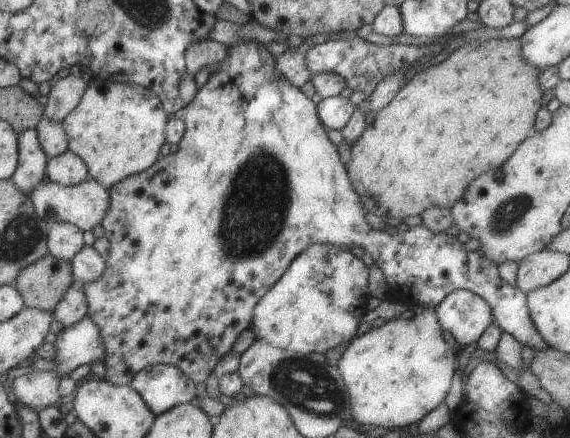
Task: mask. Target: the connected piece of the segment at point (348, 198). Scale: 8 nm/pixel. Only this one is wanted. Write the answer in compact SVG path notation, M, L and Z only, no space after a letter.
M244 39L229 44L226 56L217 62L215 71L209 73L206 82L196 89L192 100L184 105L185 129L179 140L179 150L156 161L148 170L125 178L111 190L111 209L103 220L105 236L110 242L107 256L107 267L104 276L96 282L80 284L85 290L89 300L89 315L98 324L105 346L105 375L103 379L115 385L130 385L133 378L141 371L155 364L177 366L184 374L188 375L196 384L202 383L209 373L213 372L214 365L222 358L234 344L234 340L242 330L248 329L251 324L254 305L266 294L266 291L280 278L288 268L290 261L311 244L343 246L356 252L366 250L374 264L380 268L386 288L396 292L398 299L406 300L412 307L426 304L436 307L437 304L453 290L466 289L483 298L490 306L494 323L501 331L511 334L522 346L528 346L533 351L548 348L546 341L533 325L526 304L526 295L520 289L507 285L497 273L497 266L481 256L478 251L466 252L463 244L456 240L456 236L442 233L431 233L424 225L414 227L401 227L395 235L390 235L383 230L372 229L364 221L359 196L349 181L346 166L340 162L336 146L327 137L326 128L317 117L315 98L309 99L298 87L292 86L275 69L275 56L264 47L264 43Z

